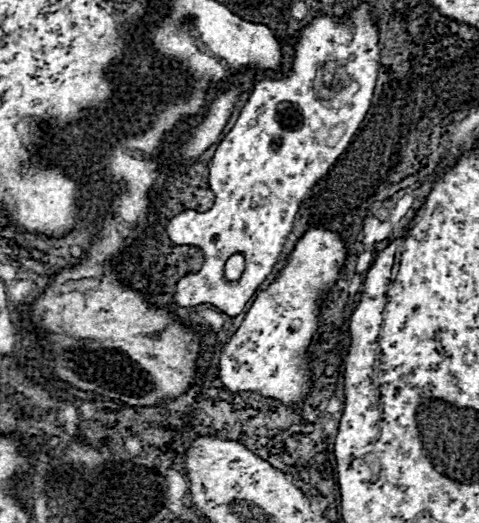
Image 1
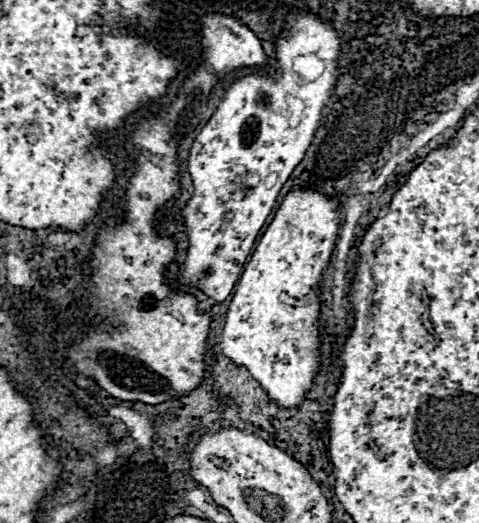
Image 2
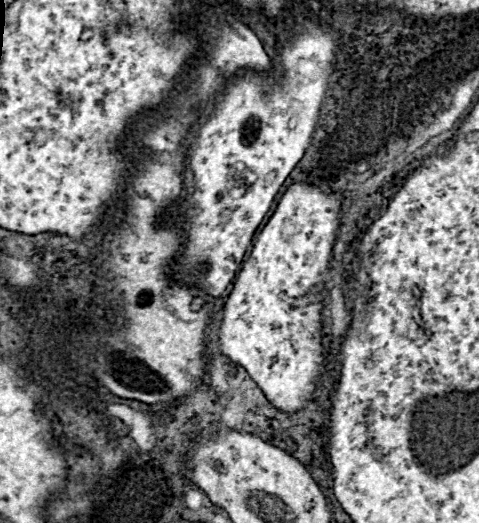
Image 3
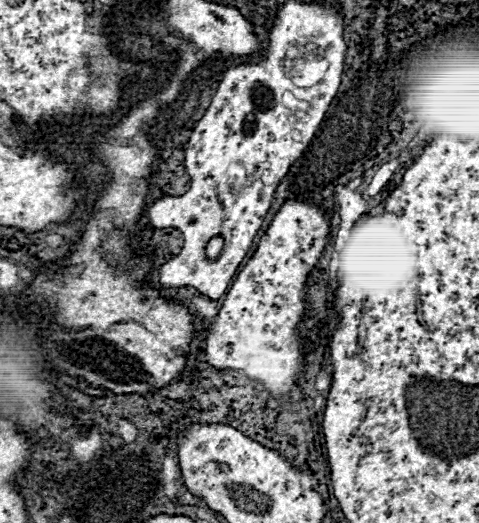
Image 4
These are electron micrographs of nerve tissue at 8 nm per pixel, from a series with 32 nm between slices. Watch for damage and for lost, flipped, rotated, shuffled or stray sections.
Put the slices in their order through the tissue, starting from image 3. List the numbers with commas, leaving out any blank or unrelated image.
3, 2, 4, 1

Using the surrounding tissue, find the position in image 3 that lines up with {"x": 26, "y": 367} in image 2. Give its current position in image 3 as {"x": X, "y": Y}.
{"x": 28, "y": 363}

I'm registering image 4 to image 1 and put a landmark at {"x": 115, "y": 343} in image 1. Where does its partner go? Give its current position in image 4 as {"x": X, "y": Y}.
{"x": 98, "y": 330}

